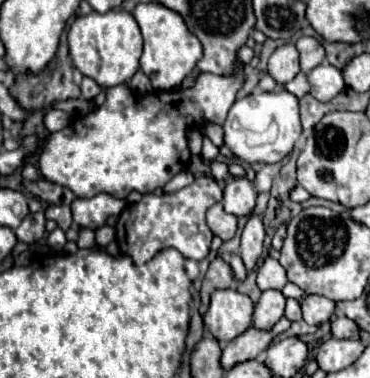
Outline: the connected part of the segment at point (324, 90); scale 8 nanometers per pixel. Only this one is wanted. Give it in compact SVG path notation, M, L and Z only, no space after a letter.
M323 61L313 71L309 71L307 79L311 85L311 95L323 103L331 101L337 93L341 93L345 89L341 71L333 65L329 65L327 61Z

